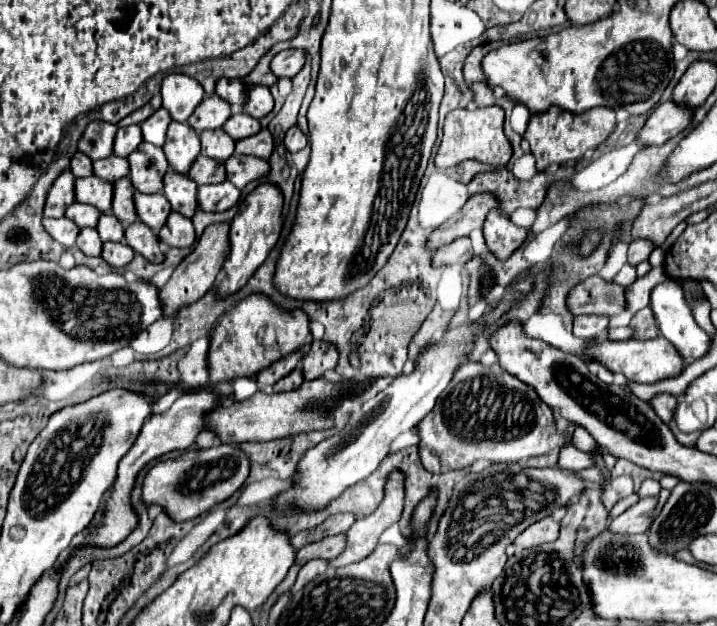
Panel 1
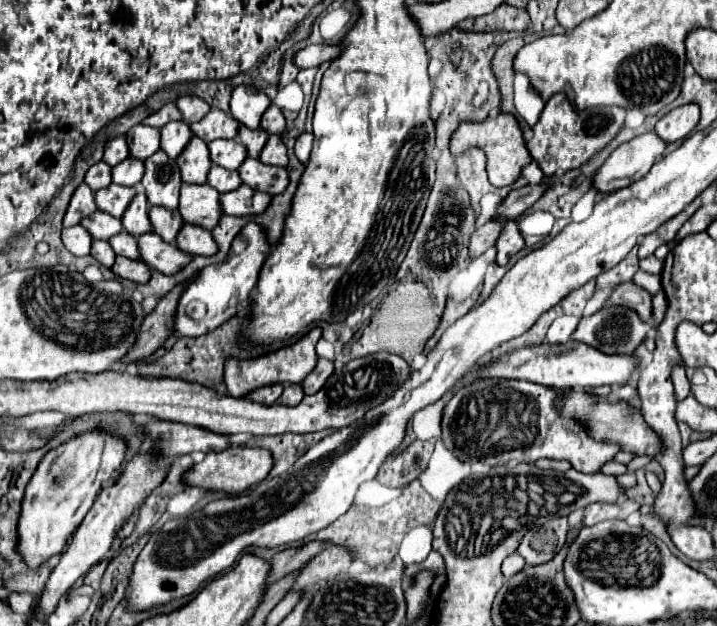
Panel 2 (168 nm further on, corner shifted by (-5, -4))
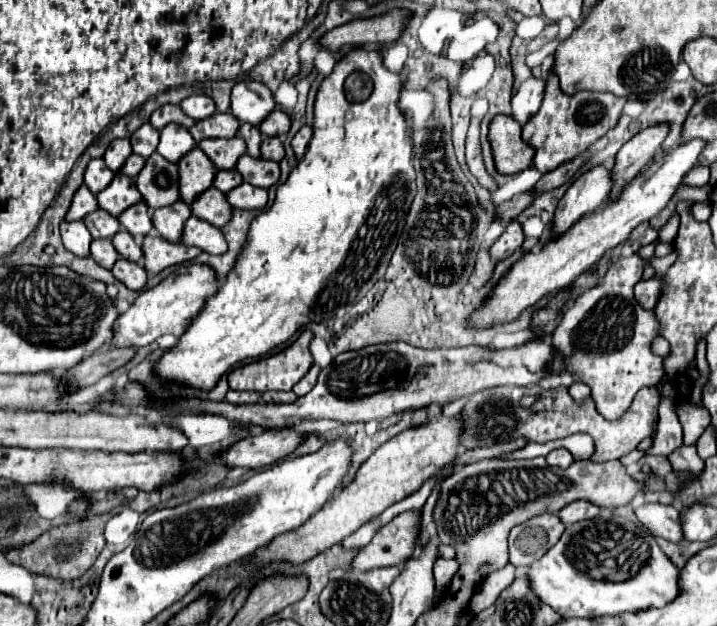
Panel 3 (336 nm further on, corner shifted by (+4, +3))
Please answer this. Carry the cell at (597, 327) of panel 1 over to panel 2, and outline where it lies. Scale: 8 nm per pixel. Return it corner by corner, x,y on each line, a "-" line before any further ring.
625,307
601,309
589,317
581,317
577,331
571,339
587,343
609,355
629,355
645,339
649,325
645,325
637,313

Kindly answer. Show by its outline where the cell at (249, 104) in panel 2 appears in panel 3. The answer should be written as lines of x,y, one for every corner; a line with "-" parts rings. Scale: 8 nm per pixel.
242,80
232,90
232,114
240,122
258,126
270,112
276,110
274,96
268,86
256,80

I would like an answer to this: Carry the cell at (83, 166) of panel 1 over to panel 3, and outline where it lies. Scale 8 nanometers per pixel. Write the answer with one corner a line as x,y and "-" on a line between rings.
96,158
88,164
86,168
86,176
84,176
84,184
92,190
92,194
102,192
114,178
114,172
108,170
108,166
104,164
102,158

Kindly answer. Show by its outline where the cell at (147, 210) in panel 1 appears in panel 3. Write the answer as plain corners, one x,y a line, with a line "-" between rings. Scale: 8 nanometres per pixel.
178,200
176,204
168,206
168,208
160,208
160,210
154,210
154,216
152,216
152,222
154,222
154,228
158,230
158,234
168,240
168,242
180,242
182,240
182,232
184,232
184,224
186,220
192,216
192,210
182,202

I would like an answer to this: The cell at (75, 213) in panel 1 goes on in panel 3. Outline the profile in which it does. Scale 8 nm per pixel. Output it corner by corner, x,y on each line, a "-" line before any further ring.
96,210
84,218
86,228
90,230
92,238
112,238
120,230
118,218
110,216
106,210

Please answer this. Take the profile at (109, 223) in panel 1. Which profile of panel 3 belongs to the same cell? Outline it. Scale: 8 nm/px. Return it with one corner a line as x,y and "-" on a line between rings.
124,228
120,230
120,234
116,234
116,238
112,238
112,244
116,246
116,250
120,252
122,258
126,258
130,262
140,262
142,248
136,244
136,240

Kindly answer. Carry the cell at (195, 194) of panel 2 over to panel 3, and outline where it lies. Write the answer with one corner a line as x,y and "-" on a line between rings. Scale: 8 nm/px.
208,188
196,202
192,202
192,214
210,222
216,228
222,228
232,218
232,206
228,204
226,196
216,188

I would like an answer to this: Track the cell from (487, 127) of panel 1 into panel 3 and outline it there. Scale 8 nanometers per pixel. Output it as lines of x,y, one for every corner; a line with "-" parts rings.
496,116
490,124
490,144
500,174
518,174
532,166
534,148
522,140
522,126
512,116

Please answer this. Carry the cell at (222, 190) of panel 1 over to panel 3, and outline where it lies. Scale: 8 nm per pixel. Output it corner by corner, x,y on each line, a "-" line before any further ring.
244,182
236,190
230,190
226,194
226,198
234,208
240,208
240,210
262,210
266,206
266,202
268,202
268,190
256,188
252,184

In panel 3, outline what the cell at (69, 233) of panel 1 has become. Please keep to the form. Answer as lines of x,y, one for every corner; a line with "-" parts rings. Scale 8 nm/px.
78,220
78,222
62,222
60,224
60,232
62,232
64,246
72,254
76,254
80,258
90,256
92,236
90,236
90,232
88,232
88,228
86,228
86,224
82,220

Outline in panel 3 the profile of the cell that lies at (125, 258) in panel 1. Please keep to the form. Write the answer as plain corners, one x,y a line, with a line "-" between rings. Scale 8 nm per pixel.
120,258
116,262
116,266
112,268
112,274
122,284
126,284
130,290
142,290
146,286
146,280
148,280
148,274
142,266
136,266
134,262
128,262
124,258

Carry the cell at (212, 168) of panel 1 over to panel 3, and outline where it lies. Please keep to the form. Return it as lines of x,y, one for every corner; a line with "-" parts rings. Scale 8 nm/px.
218,170
216,172
216,178
214,178
214,186
220,190
220,192
230,192
232,188
240,186
244,180
240,176
238,170

